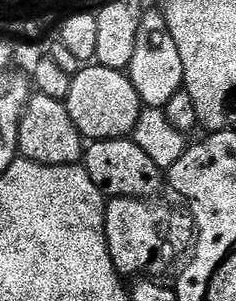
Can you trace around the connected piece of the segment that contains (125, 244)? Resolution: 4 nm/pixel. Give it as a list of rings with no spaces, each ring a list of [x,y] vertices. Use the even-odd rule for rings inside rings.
[[[109,198],[105,203],[107,248],[115,268],[123,276],[145,276],[149,270],[165,270],[185,250],[185,241],[194,233],[192,214],[184,209],[172,210],[158,200],[143,198]]]

